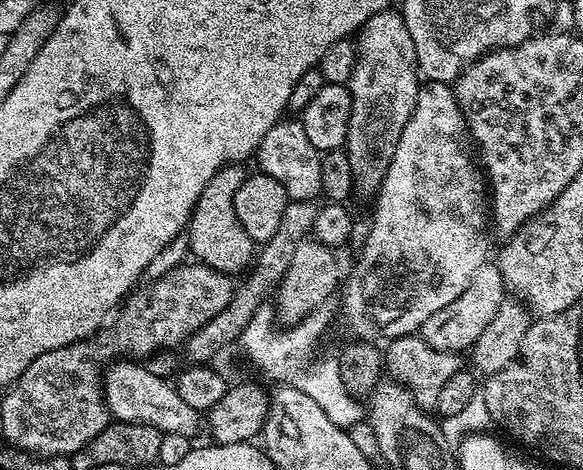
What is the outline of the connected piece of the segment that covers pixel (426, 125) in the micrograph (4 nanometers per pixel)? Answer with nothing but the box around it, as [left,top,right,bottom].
[358,80,490,340]

